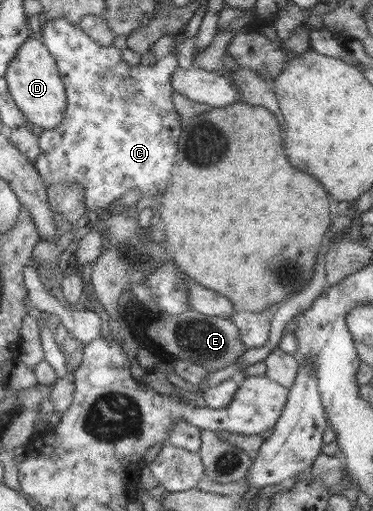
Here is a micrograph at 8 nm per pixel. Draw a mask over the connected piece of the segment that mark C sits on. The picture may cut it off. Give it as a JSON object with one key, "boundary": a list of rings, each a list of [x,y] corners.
{"boundary":[[[62,17],[61,19],[49,19],[43,20],[41,26],[42,35],[41,40],[45,44],[45,47],[50,51],[50,54],[54,57],[57,63],[59,76],[62,78],[64,88],[66,89],[66,108],[64,111],[61,125],[58,125],[55,129],[45,130],[39,136],[38,146],[40,149],[39,155],[34,159],[34,166],[40,175],[40,178],[44,181],[44,184],[48,187],[50,185],[79,183],[83,187],[85,196],[85,205],[89,212],[101,212],[103,210],[113,211],[116,203],[128,192],[130,189],[136,189],[142,193],[142,197],[160,197],[158,195],[160,191],[165,192],[167,185],[172,179],[172,169],[174,163],[176,163],[176,156],[178,155],[178,141],[179,136],[182,133],[182,126],[185,122],[184,118],[176,112],[174,103],[172,102],[172,88],[170,79],[177,69],[179,69],[179,63],[177,57],[175,57],[175,47],[172,54],[163,57],[160,61],[157,61],[155,65],[128,65],[123,61],[122,51],[116,48],[114,45],[103,46],[97,41],[93,41],[87,33],[85,33],[79,25],[71,23],[68,19]]]}

